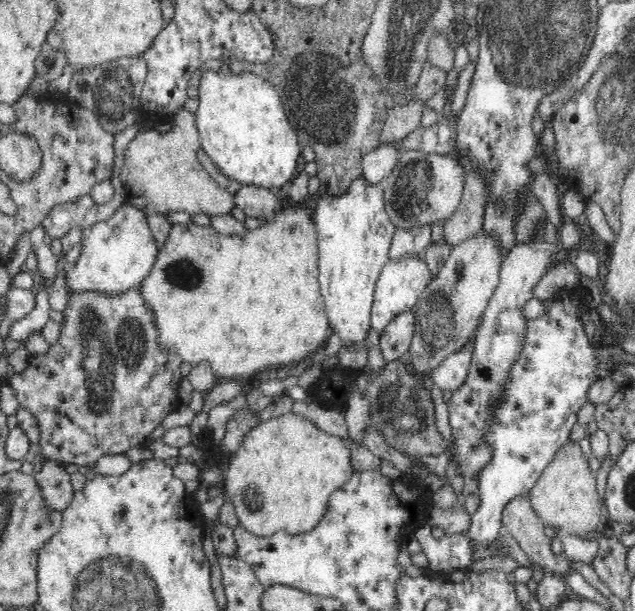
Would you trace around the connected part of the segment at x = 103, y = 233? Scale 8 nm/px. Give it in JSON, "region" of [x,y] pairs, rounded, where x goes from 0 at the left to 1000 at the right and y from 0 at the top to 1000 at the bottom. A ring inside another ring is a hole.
{"region":[[[197,327],[178,354],[135,373],[128,388],[126,421],[102,450],[107,476],[154,475],[186,481],[208,468],[219,468],[235,450],[250,412],[230,357],[227,347]]]}

